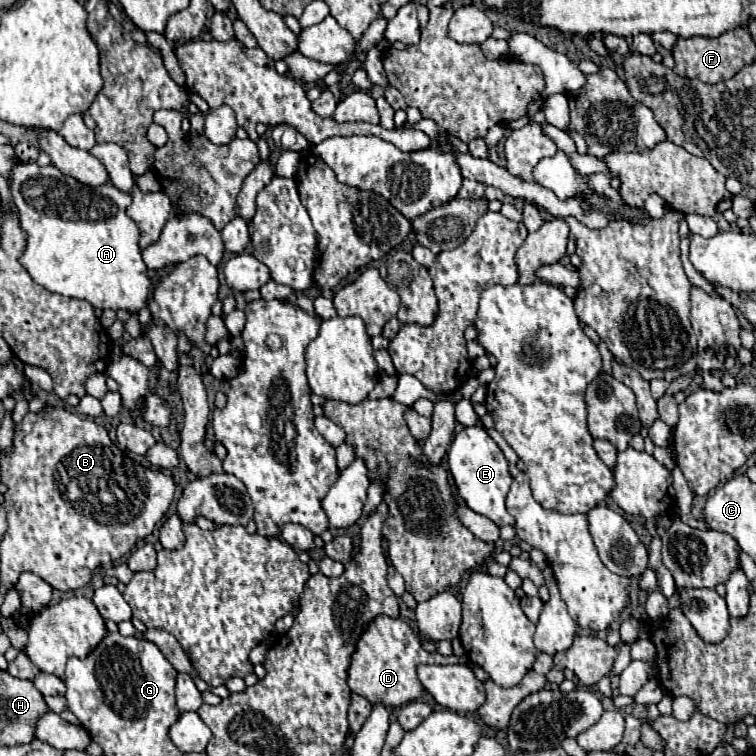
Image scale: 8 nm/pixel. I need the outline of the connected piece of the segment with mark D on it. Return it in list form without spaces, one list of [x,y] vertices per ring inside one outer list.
[[[378,616],[358,640],[358,650],[352,656],[348,670],[348,684],[354,694],[368,698],[372,704],[402,706],[424,694],[424,686],[416,676],[420,664],[468,664],[466,656],[442,656],[438,652],[426,652],[420,638],[402,618]]]

